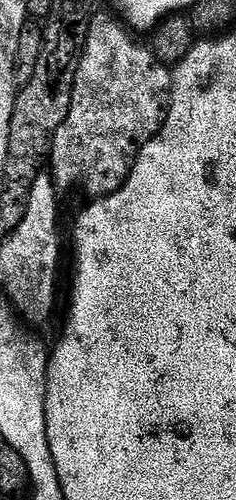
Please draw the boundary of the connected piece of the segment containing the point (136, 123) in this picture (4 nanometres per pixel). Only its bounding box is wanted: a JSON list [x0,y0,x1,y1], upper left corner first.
[51,23,173,198]

